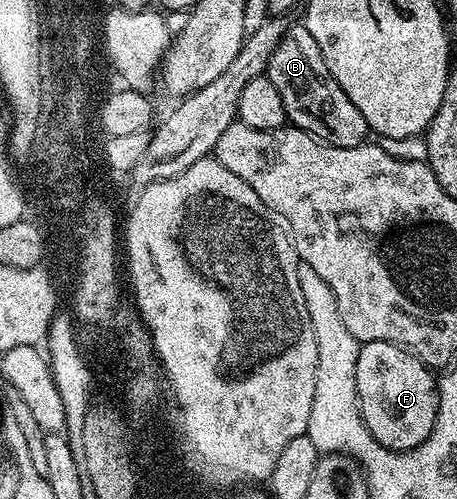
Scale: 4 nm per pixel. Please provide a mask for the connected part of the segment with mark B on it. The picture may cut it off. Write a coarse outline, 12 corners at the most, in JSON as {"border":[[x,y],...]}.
{"border":[[306,25],[265,76],[290,125],[337,148],[368,141]]}

